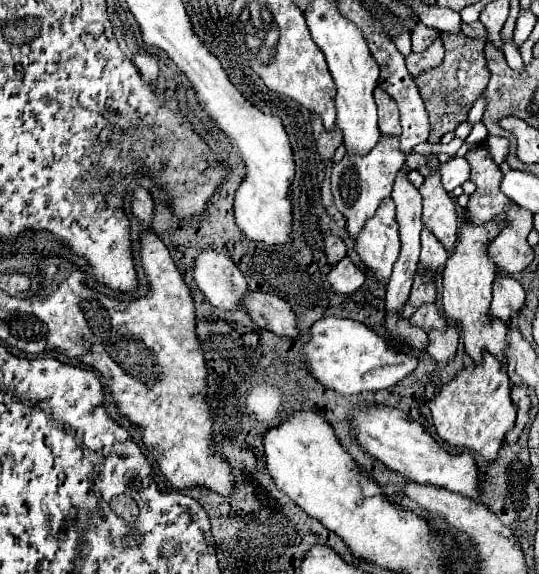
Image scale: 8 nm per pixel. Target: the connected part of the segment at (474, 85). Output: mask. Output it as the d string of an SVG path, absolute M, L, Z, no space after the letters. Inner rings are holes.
M456 31L456 33L442 33L442 43L446 49L444 63L416 77L416 85L424 99L426 111L430 115L430 139L428 139L430 143L440 143L440 137L444 133L454 131L462 121L466 121L468 111L472 109L474 101L484 93L490 79L490 71L484 59L486 39L470 39L462 31ZM436 83L450 83L450 87L444 89L446 93L452 93L450 101L442 99L444 93L436 93Z

